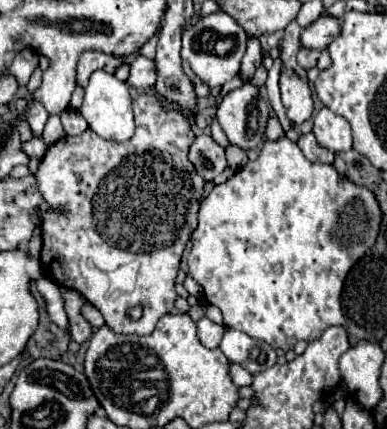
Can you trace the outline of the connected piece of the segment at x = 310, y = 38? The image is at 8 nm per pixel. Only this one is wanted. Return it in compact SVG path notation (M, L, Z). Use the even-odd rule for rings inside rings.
M320 16L318 20L314 20L308 28L302 30L300 36L300 44L304 48L316 48L316 50L324 50L330 46L330 42L338 36L338 18L330 18L330 16Z

